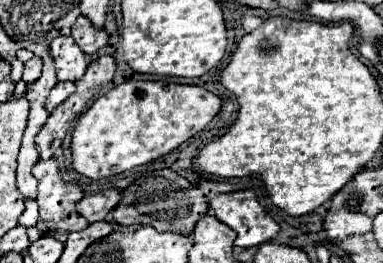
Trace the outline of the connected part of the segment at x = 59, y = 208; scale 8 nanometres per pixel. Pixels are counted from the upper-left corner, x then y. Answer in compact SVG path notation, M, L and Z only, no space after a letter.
M47 159L47 161L37 161L37 165L33 167L33 175L37 177L39 181L39 197L37 197L37 203L39 203L39 221L37 221L37 229L41 231L41 235L51 235L55 237L57 241L65 243L67 241L67 235L73 233L73 231L83 231L85 227L89 227L87 219L83 219L77 211L75 211L75 205L77 201L83 199L83 191L67 191L65 195L57 189L57 181L63 181L61 175L59 175L59 169L57 169L57 161L55 159Z

